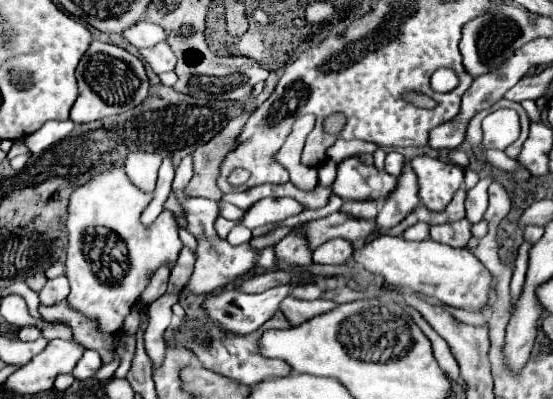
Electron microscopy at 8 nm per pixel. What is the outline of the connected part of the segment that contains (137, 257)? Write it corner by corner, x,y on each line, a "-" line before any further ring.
112,164
110,168
106,168
106,170
102,170
102,172
96,172
88,182
84,182
82,186
78,186
78,188
70,194
70,200
68,200
68,220
66,220
66,228
68,228
66,278
70,280
72,292
70,292
70,296
68,296
68,306
70,306
72,310
84,314
86,318
94,320
94,322
98,324
98,330
102,330
102,332
108,332
108,334
120,334
120,332
122,332
124,318
130,314
130,306
132,306
132,304
140,298
140,294
146,290
146,286
148,286
150,278
154,276
154,272
156,272
162,264
168,264
168,268
174,268
174,264
176,264
176,260
178,260
178,256
180,256
180,252
182,252
182,248
184,248
184,244
182,244
182,240
180,240
180,236
178,236
180,226
178,226
178,222
176,222
176,218
174,218
172,212
164,210
164,212
162,212
150,226
144,226
144,224
142,224
140,214
146,210
146,206
150,204
150,200
152,200
152,194
142,192
140,188
136,188
136,186
130,182
130,178
126,176
126,172
124,172
124,168
122,168
120,164

